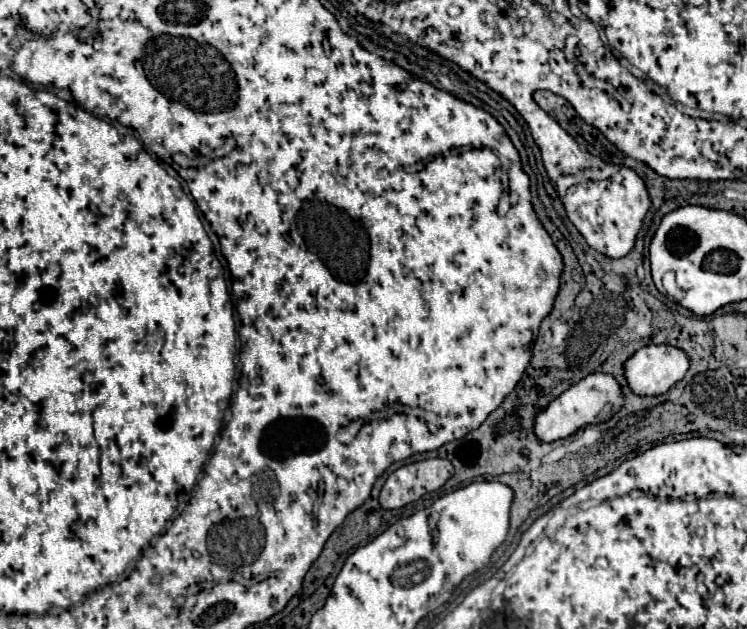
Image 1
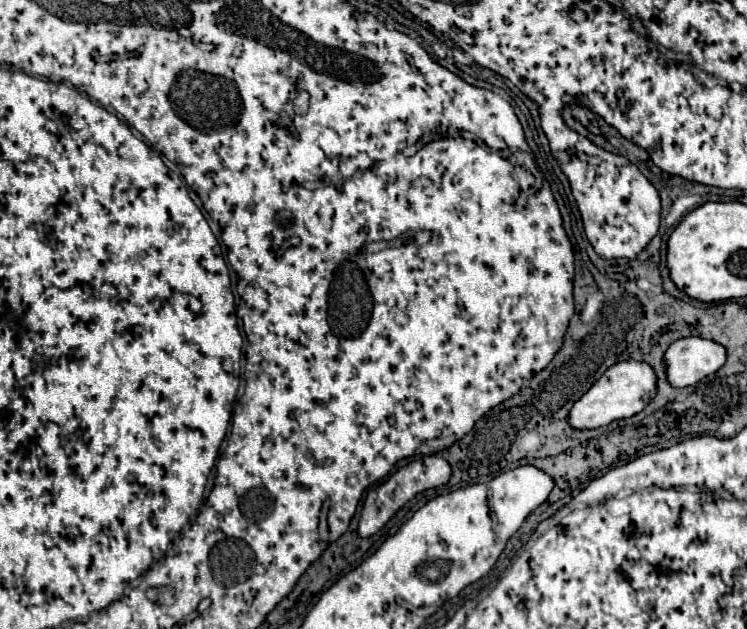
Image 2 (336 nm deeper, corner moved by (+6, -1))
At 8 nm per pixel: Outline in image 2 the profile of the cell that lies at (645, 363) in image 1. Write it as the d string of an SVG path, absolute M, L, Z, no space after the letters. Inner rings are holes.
M690 336L674 340L664 352L662 362L668 382L674 388L684 388L714 374L726 362L726 350L712 340Z

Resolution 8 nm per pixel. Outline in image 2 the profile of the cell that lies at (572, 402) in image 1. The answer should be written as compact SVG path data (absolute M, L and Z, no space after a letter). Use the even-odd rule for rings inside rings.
M634 360L618 362L610 366L580 400L574 402L570 416L568 416L568 424L578 430L592 430L592 428L608 426L614 420L632 418L634 414L642 412L644 406L650 402L650 392L654 398L656 374L648 364L634 362Z

